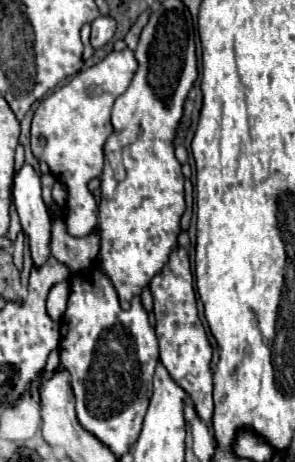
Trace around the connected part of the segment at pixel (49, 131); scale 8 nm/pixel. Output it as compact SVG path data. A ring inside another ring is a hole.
M132 49L112 51L100 63L82 69L82 73L74 75L64 87L44 97L34 111L32 129L30 129L30 145L36 159L46 161L54 177L64 183L68 189L68 199L64 205L64 217L68 225L68 233L72 237L86 237L98 219L98 205L94 195L88 189L88 183L94 177L102 175L104 165L104 145L112 135L110 111L118 95L126 91L130 79L138 69L138 61ZM46 137L46 145L40 147L38 139Z

